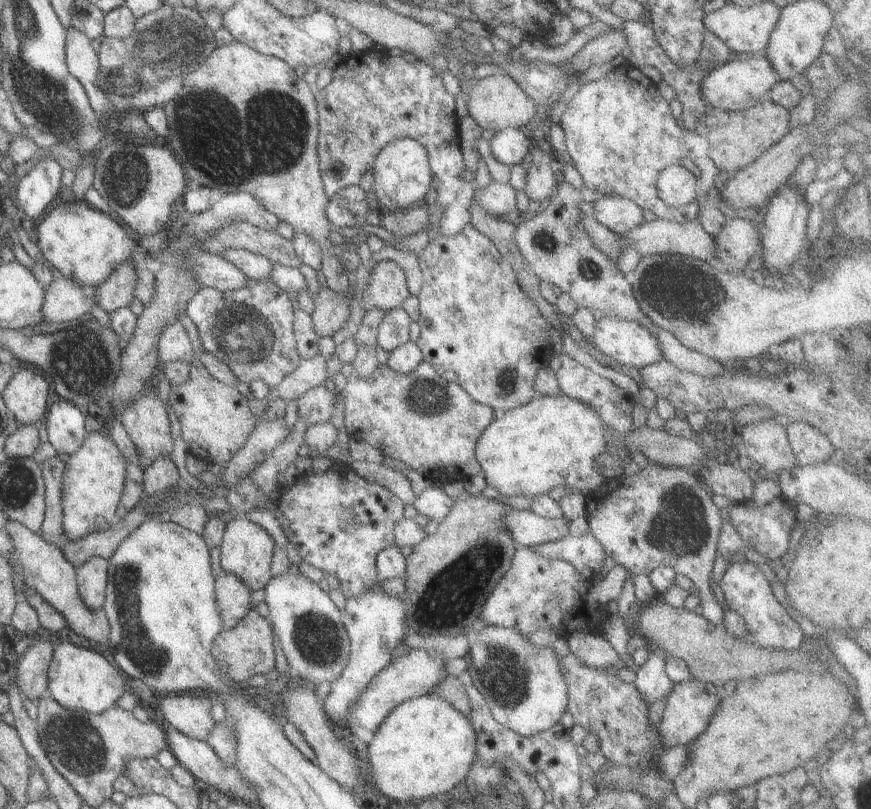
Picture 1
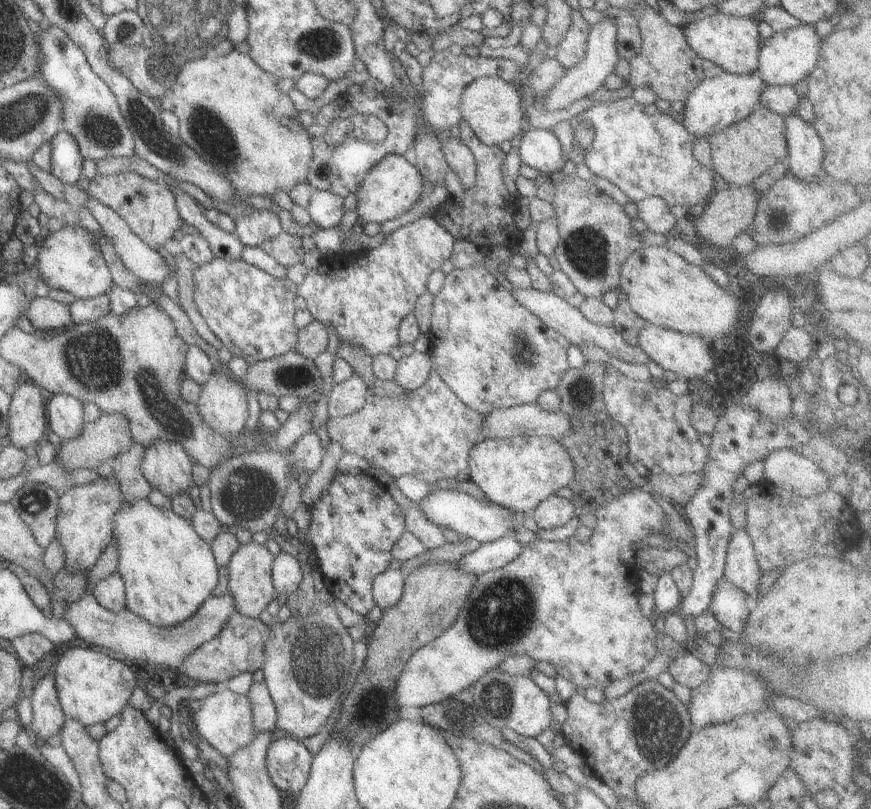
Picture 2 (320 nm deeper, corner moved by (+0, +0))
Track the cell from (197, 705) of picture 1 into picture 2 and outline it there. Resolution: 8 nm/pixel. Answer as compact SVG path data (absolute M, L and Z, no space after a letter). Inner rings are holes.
M225 687L215 691L215 693L209 693L209 696L203 696L200 700L201 705L196 712L189 711L189 716L191 716L193 729L197 731L199 740L207 742L213 750L217 750L221 756L227 758L237 748L242 748L245 744L249 744L258 734L251 726L251 706L247 702L246 695L233 694Z

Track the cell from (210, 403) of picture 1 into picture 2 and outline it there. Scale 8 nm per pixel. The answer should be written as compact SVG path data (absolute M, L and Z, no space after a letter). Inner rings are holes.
M212 371L199 386L199 396L193 406L211 432L237 438L248 416L245 394L238 382Z

